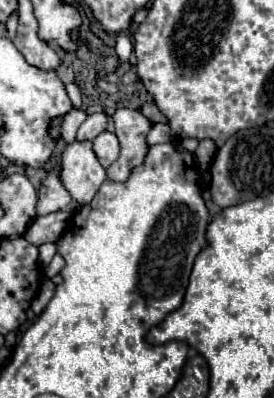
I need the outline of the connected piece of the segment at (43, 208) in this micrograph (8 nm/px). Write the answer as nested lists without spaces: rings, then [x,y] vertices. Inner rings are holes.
[[[55,165],[43,179],[37,201],[37,215],[49,215],[55,211],[67,211],[67,213],[79,211],[79,203],[69,195],[69,191],[61,183],[59,165]]]

